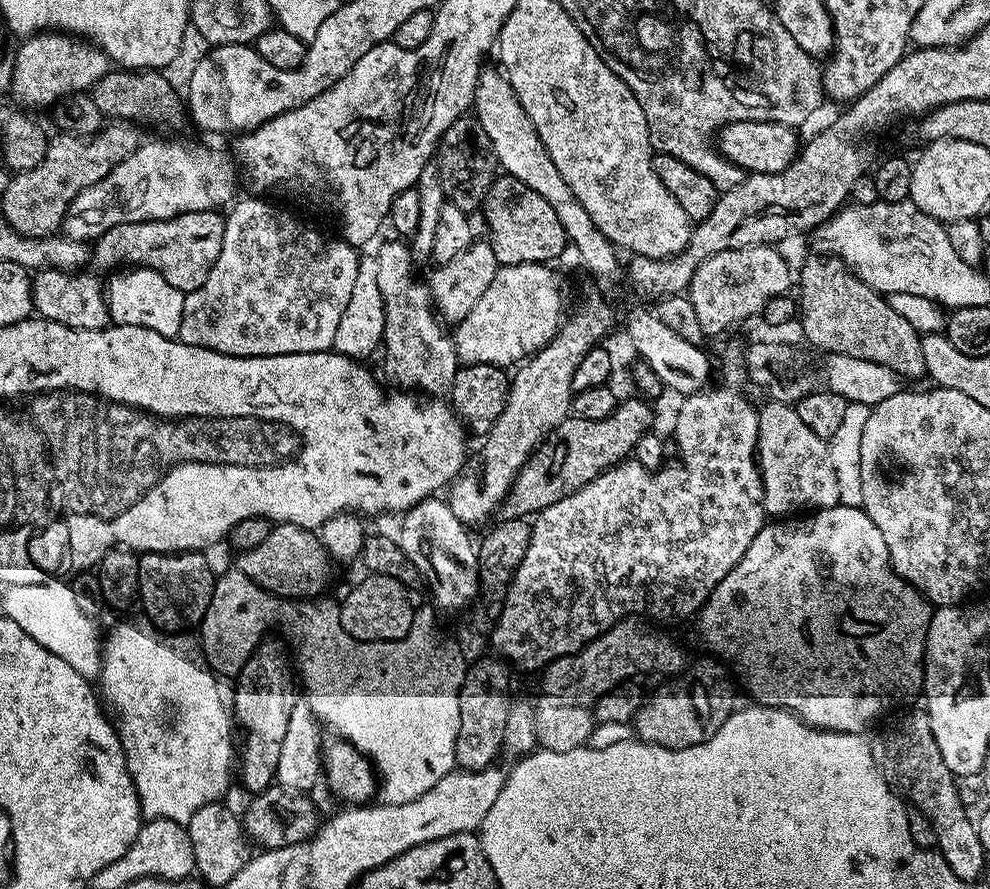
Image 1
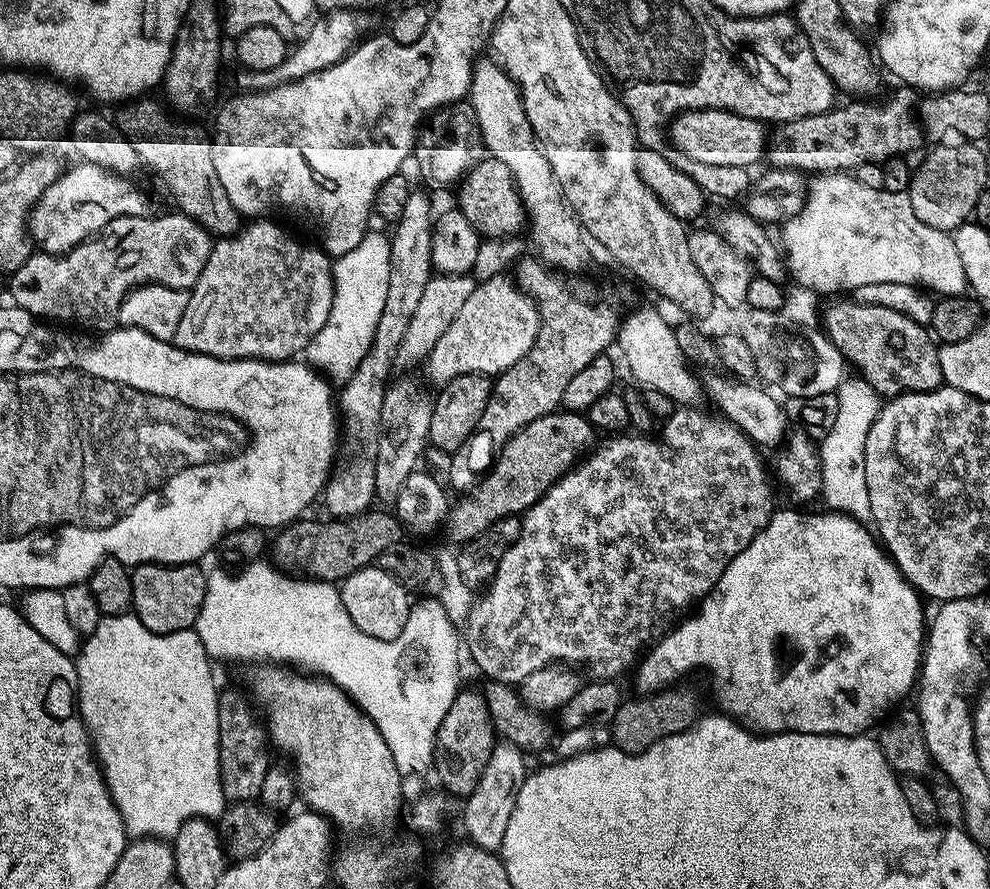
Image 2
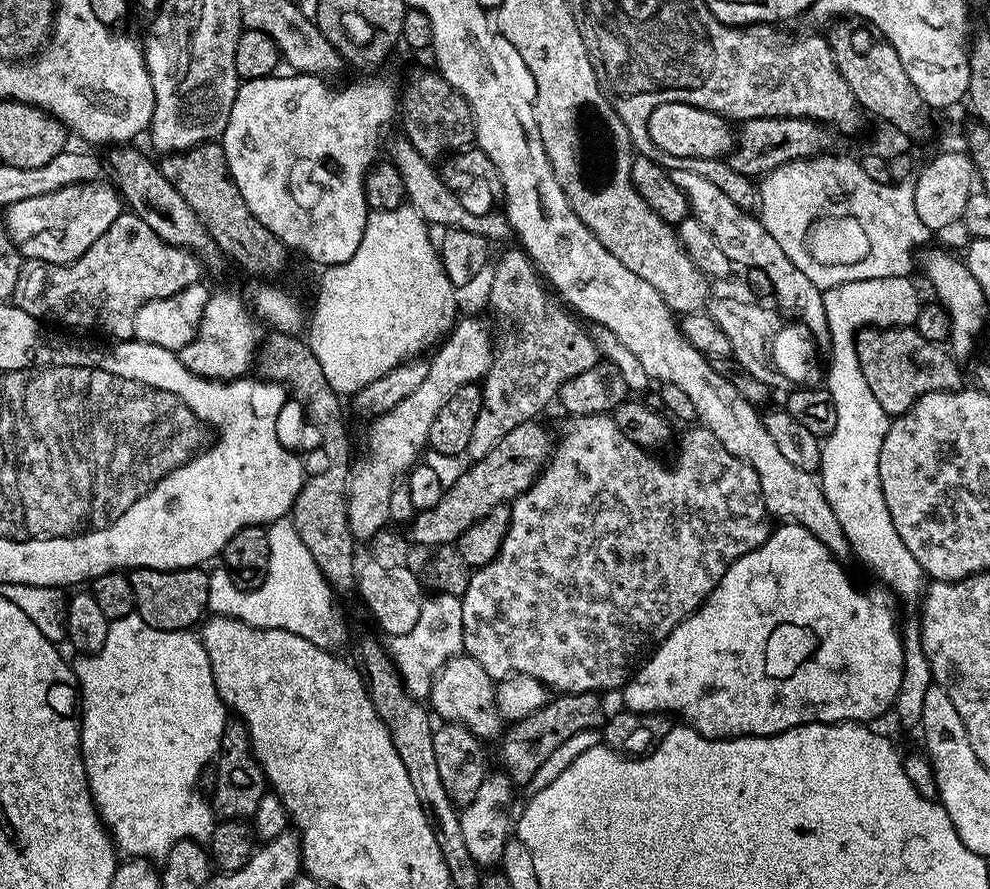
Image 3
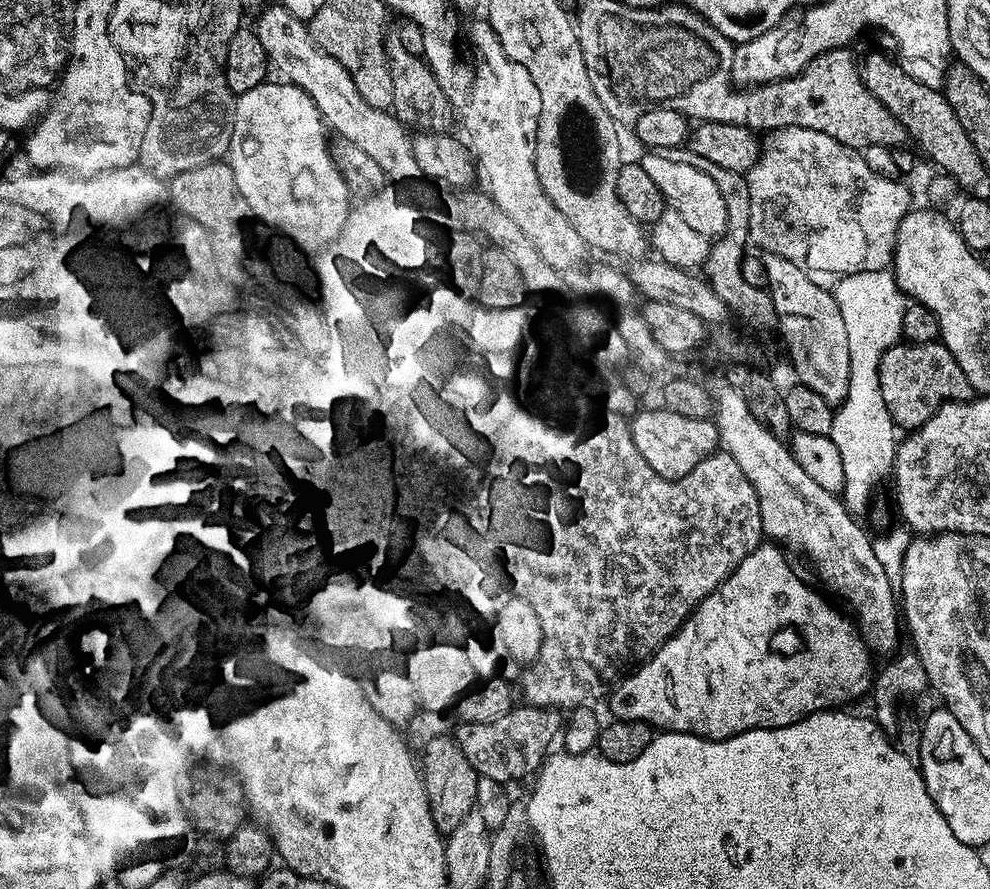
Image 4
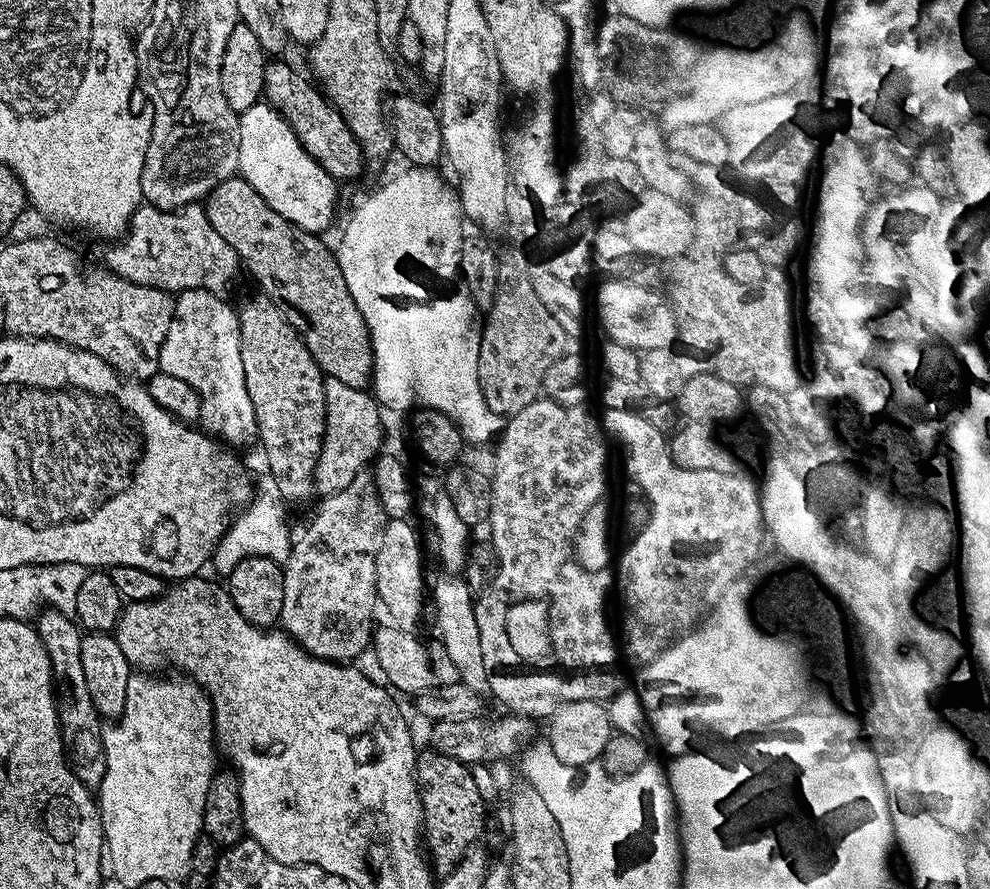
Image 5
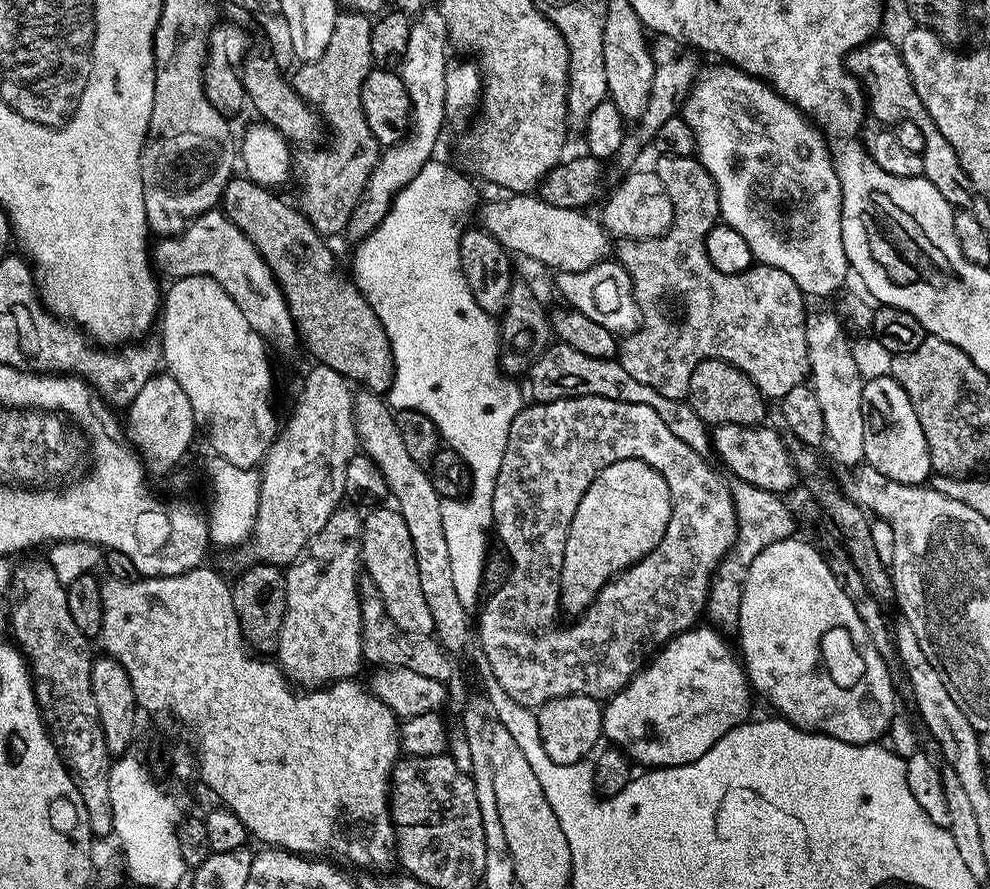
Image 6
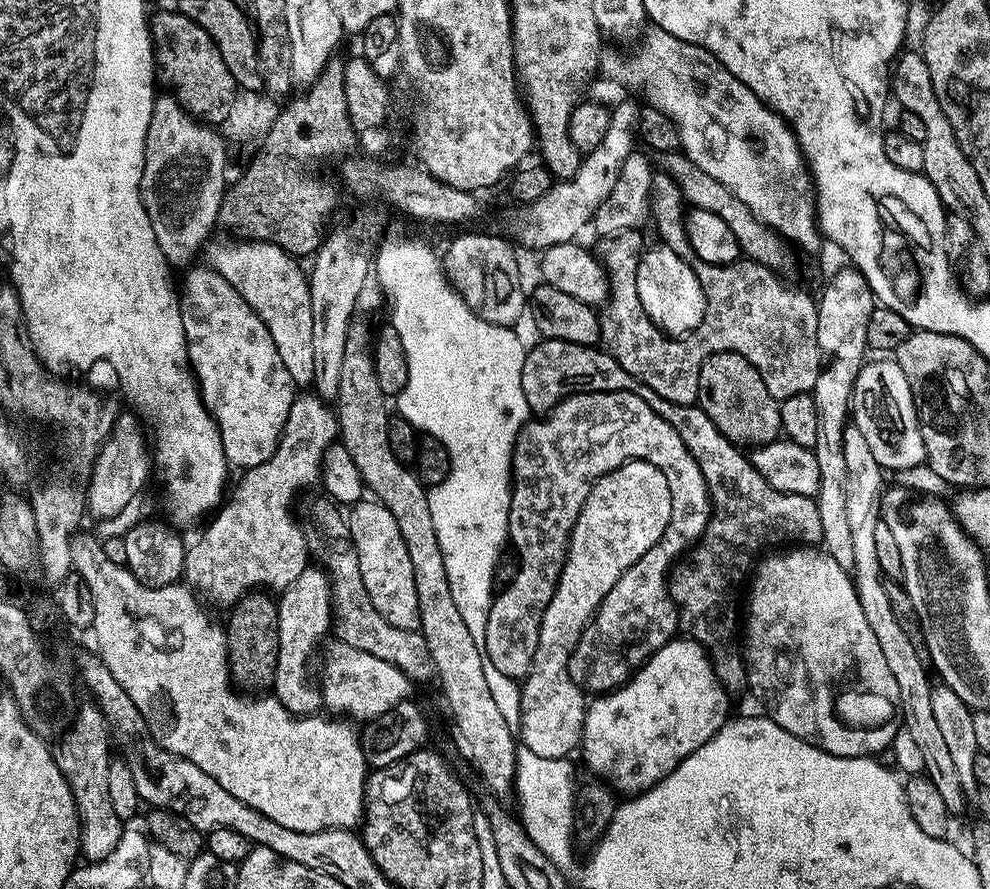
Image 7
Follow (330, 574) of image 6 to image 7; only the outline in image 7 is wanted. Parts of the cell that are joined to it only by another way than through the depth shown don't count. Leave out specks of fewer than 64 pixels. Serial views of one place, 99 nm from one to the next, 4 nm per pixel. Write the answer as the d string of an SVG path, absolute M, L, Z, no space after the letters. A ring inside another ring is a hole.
M309 566L302 574L281 591L278 596L280 617L280 653L274 695L281 700L287 710L294 715L310 716L319 713L322 708L322 688L319 683L307 680L308 651L334 628L334 605L332 603L332 581L323 567ZM316 567L316 568L315 568Z

